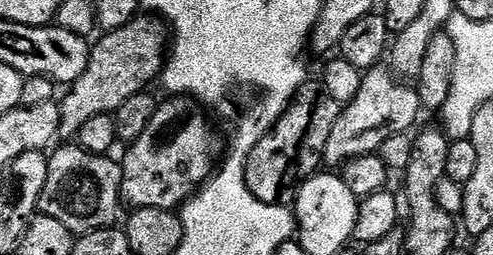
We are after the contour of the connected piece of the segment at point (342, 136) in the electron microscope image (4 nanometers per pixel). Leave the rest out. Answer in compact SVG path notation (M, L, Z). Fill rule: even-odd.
M379 64L366 71L357 96L340 109L337 124L333 124L333 132L329 132L329 144L325 144L323 153L324 163L331 168L342 167L348 158L376 153L389 136L408 133L421 115L421 107L418 89L411 87L410 90L407 86L410 85L396 77L386 65Z

